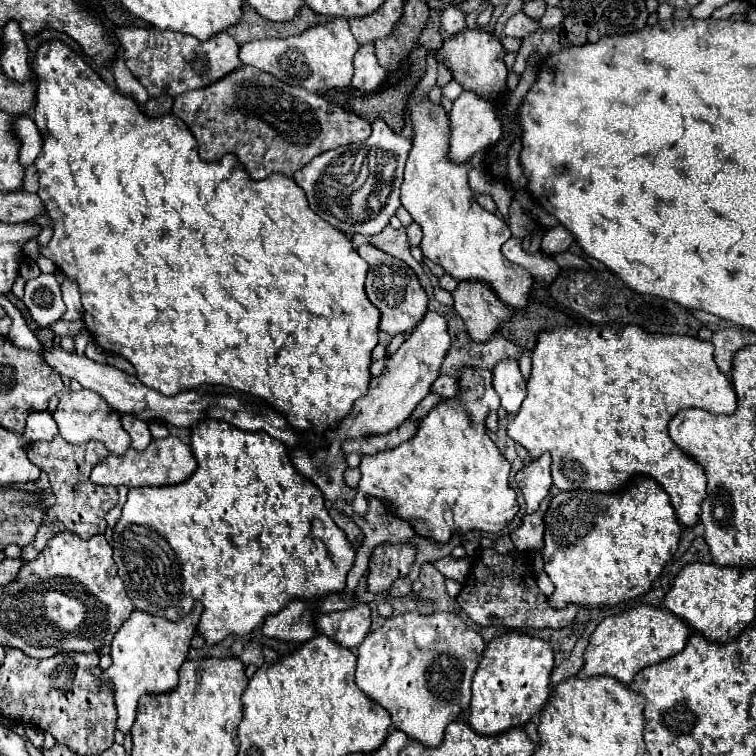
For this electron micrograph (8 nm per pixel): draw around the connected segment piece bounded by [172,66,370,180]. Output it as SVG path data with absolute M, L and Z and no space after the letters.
M242 66L234 70L232 74L224 76L222 80L200 88L200 90L188 90L180 96L174 98L172 114L178 116L180 120L186 122L194 138L198 140L200 146L200 158L202 160L218 160L224 154L234 154L238 162L244 166L248 176L252 180L264 180L270 174L284 174L292 176L296 170L306 166L314 156L334 150L336 146L352 144L352 142L362 142L370 136L370 122L344 110L342 106L326 102L322 96L312 94L304 88L288 86L280 82L278 78L256 70L252 66Z

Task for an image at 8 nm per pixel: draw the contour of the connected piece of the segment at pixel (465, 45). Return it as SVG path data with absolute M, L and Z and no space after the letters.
M464 28L462 32L458 32L450 40L446 40L444 46L438 52L434 52L434 58L438 64L442 64L450 70L452 78L458 84L462 84L464 90L472 90L474 94L480 94L480 98L492 102L496 108L498 120L504 126L504 116L506 116L504 106L506 106L506 96L508 96L508 88L506 88L508 70L504 66L504 48L494 34Z

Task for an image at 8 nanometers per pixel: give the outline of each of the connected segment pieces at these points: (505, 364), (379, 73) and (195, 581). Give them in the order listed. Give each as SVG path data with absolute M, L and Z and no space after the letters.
M502 360L494 368L494 390L502 400L502 408L512 416L520 410L526 398L526 380L520 374L516 360Z
M374 44L360 46L354 56L354 78L352 88L362 92L376 92L386 78L386 70L378 64L374 54Z
M204 418L196 426L192 426L192 452L198 460L196 472L182 484L176 486L158 486L158 488L132 488L128 492L128 502L122 508L122 516L114 526L114 562L118 566L118 574L124 582L124 588L128 592L128 598L136 606L136 610L148 612L152 616L162 616L166 620L180 620L184 614L188 614L194 608L194 602L202 602L204 610L198 622L198 634L204 638L208 646L214 646L222 642L226 636L246 636L252 634L256 628L260 628L266 620L266 616L280 612L290 600L300 598L304 602L318 600L332 592L342 592L346 586L346 574L354 564L354 548L348 542L346 534L334 524L328 510L324 508L324 496L322 492L302 474L296 472L292 466L286 446L282 442L276 442L276 438L264 434L264 432L244 432L234 426L230 426L224 420Z

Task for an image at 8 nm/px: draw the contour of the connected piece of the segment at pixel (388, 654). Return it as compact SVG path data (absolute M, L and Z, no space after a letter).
M406 612L406 614L400 614L400 616L390 616L390 618L386 618L386 622L384 622L378 630L372 630L372 632L364 638L362 646L358 648L356 684L358 684L358 688L360 688L370 700L374 700L374 702L380 704L384 710L388 710L388 714L390 714L390 718L392 718L392 726L394 726L396 730L402 730L408 738L412 738L412 740L428 746L428 748L434 748L434 746L440 744L446 726L448 726L452 720L460 718L460 716L464 714L464 710L468 708L468 704L470 704L470 682L472 682L472 676L474 676L474 672L476 672L476 668L478 668L478 664L480 664L480 660L482 660L484 648L486 648L486 644L484 644L484 640L482 640L482 636L480 636L478 632L474 632L474 630L472 630L460 616L456 616L456 614L450 614L450 612L434 612L434 614Z

